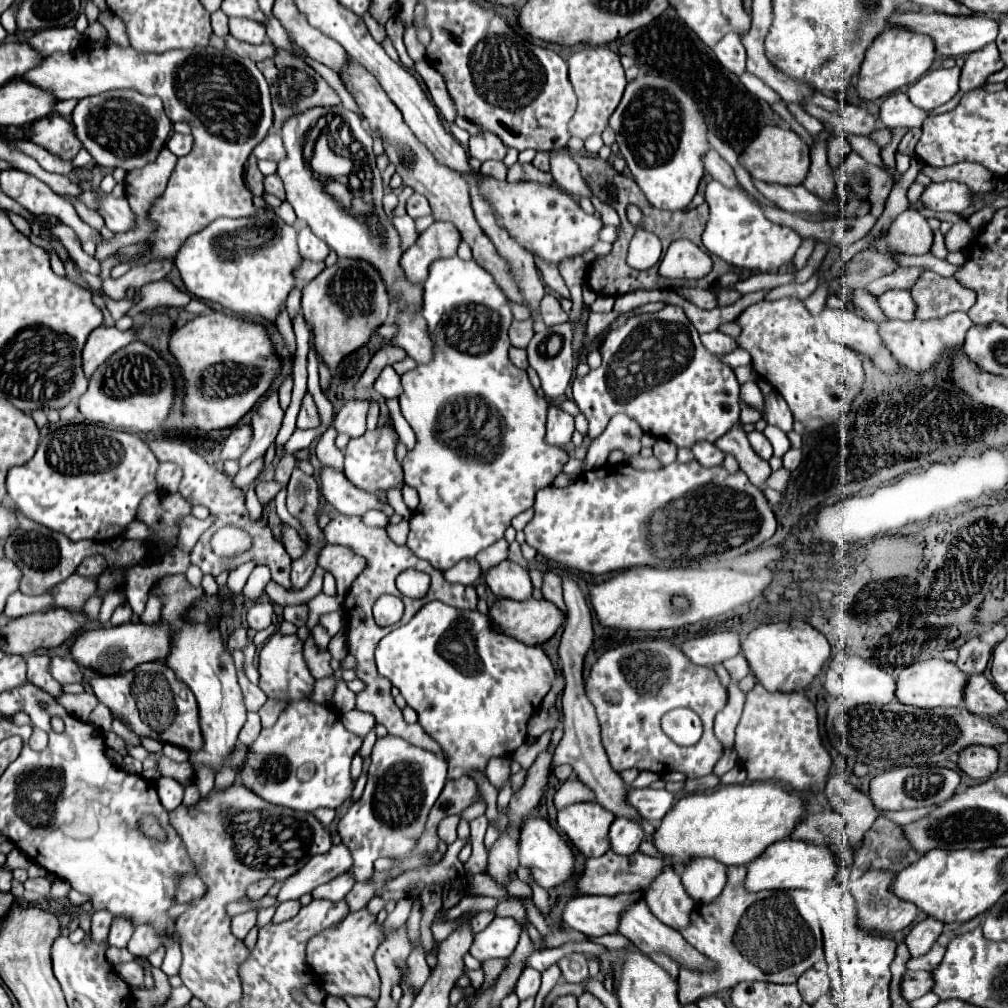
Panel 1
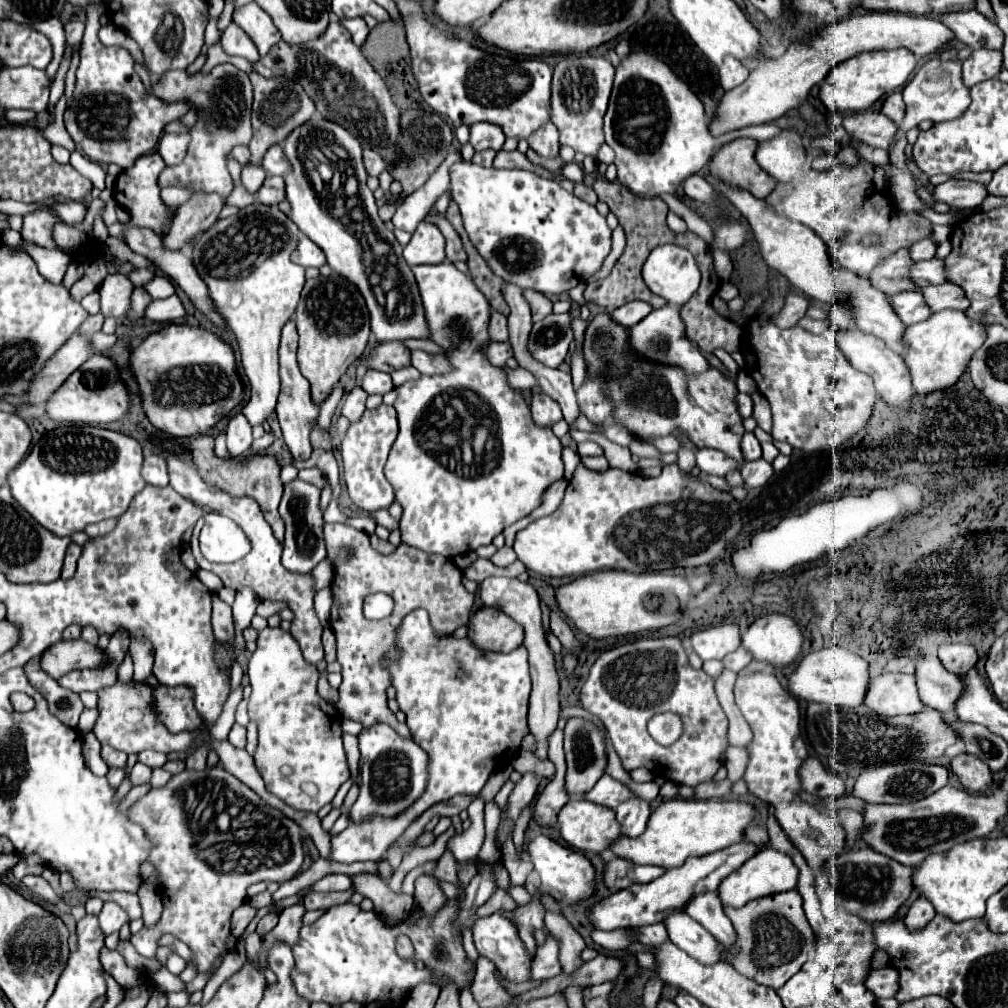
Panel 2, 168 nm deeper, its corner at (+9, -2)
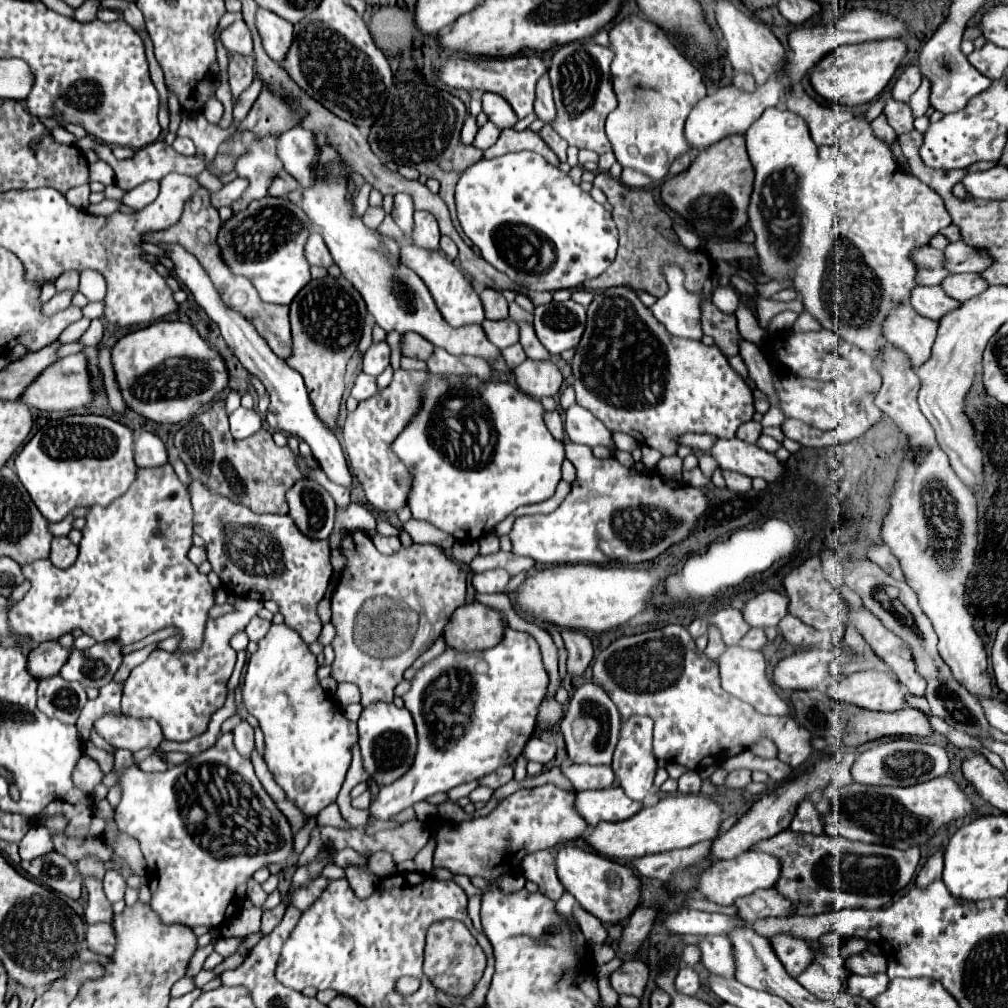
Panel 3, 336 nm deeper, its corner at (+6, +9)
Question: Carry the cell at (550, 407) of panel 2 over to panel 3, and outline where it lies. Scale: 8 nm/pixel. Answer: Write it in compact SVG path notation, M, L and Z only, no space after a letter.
M527 359L515 367L513 373L519 389L535 399L557 397L563 385L563 377L555 365L537 365L537 361Z

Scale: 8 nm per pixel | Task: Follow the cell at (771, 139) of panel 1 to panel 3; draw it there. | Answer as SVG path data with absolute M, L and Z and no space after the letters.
M731 135L731 137L717 141L717 145L711 145L699 151L697 159L685 173L679 173L673 179L667 179L661 187L661 199L665 205L677 211L685 219L685 223L693 227L695 231L705 233L709 237L725 237L747 223L747 207L749 207L751 193L753 193L753 181L755 181L755 171L745 149L745 137Z

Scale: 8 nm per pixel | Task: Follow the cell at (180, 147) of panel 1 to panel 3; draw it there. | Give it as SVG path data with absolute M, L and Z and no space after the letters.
M177 137L173 141L173 149L177 153L181 153L181 155L195 155L195 145L193 145L193 141L189 137Z

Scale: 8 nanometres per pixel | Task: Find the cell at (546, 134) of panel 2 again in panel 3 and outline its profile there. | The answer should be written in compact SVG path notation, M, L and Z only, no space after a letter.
M547 75L537 83L535 113L537 113L537 119L541 119L545 125L553 125L557 109L555 109L555 101L553 101L553 95L551 95L551 83L549 83Z

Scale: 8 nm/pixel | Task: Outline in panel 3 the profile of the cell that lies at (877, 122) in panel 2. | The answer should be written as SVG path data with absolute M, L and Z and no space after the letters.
M887 99L883 115L887 117L887 123L895 129L897 135L907 133L907 131L913 129L913 115L911 115L911 109L909 109L907 103L901 103L901 101L895 101L895 99Z

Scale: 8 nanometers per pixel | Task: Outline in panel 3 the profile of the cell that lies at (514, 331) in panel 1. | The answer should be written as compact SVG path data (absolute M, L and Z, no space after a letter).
M485 289L481 293L481 301L485 305L485 317L487 319L491 319L491 321L503 321L503 319L509 317L507 315L507 301L505 301L505 297L499 291Z

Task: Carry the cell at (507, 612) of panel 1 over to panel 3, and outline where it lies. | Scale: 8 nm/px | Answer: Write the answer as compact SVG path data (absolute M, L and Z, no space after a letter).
M475 601L453 613L449 629L445 629L445 639L447 645L453 645L455 649L481 651L497 645L497 641L503 639L505 627L497 609Z

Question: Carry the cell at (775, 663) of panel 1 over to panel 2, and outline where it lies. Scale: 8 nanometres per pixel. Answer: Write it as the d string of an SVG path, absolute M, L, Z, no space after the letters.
M784 614L760 616L742 634L742 646L748 648L756 660L766 660L778 668L798 658L802 642L800 628Z

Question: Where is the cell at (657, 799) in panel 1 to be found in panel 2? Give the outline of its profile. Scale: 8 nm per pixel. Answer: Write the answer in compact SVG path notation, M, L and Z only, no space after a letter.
M604 774L590 792L586 792L586 800L594 802L594 804L602 804L606 808L616 808L620 802L628 800L632 796L632 790L626 788L622 782L614 780L612 776Z

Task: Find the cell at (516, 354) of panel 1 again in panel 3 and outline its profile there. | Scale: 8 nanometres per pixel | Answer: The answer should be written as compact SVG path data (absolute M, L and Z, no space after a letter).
M505 319L505 321L483 321L483 331L487 335L487 339L497 347L497 349L505 349L513 343L519 341L519 329L517 323L513 319Z

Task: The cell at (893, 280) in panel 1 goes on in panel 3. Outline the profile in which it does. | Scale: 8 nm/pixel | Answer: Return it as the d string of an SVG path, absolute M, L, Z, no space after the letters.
M963 241L949 243L943 255L945 255L943 267L949 273L969 273L969 271L979 273L981 269L985 269L985 265L989 265L989 261L981 257L981 253L973 253L973 249L969 249L969 245L965 245Z

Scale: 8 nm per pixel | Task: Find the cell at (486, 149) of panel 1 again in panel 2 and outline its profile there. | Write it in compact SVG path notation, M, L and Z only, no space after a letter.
M472 124L470 126L470 144L474 146L476 152L486 150L486 148L500 150L504 140L506 136L502 128L498 128L496 124Z

